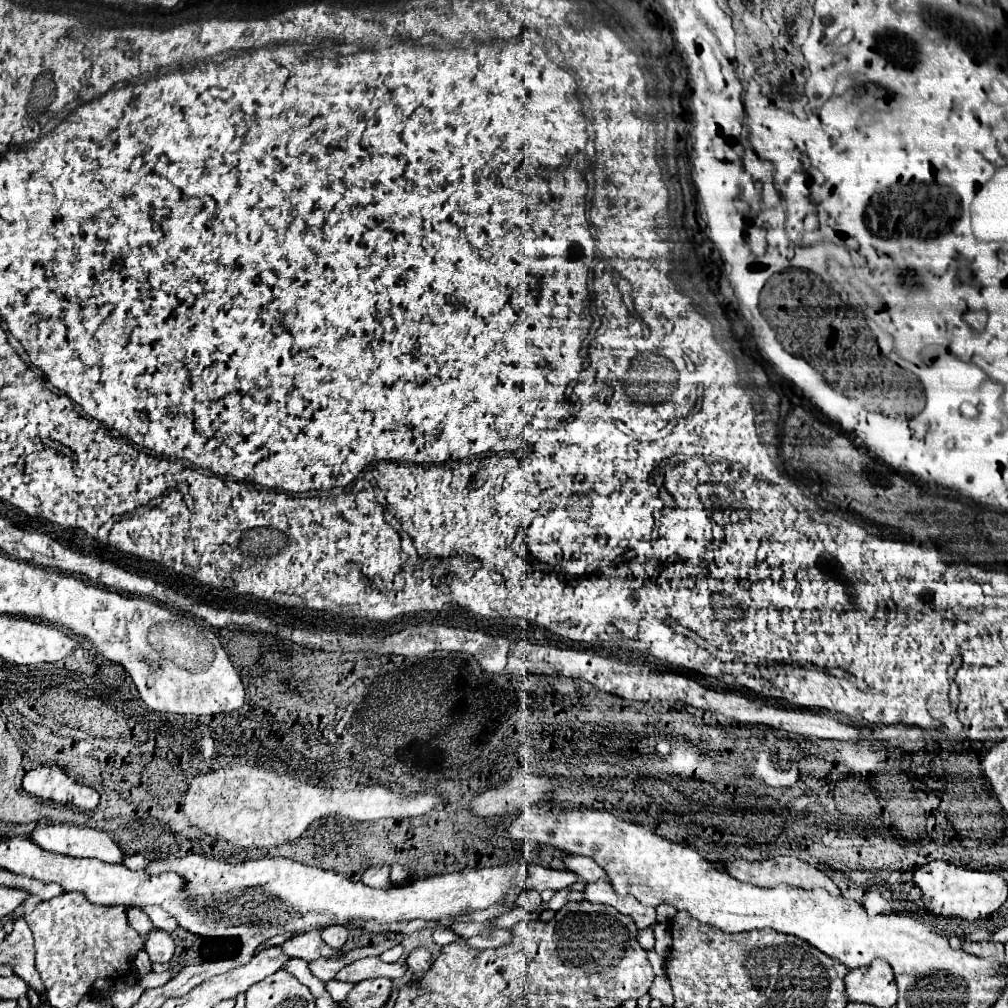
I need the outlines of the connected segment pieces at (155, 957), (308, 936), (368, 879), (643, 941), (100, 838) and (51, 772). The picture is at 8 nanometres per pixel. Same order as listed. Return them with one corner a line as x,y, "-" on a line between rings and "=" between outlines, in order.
154,929
154,931
148,933
144,949
150,955
152,963
168,963
174,955
174,941
168,933
=
310,931
304,935
294,935
292,939
276,945
282,949
282,953
288,953
288,957
300,957
304,961
314,961
318,957
328,957
330,953
336,953
330,949
322,939
320,931
=
382,865
382,867
370,867
368,871
364,871
362,875
362,883
370,885
374,889
390,889
392,881
390,881
390,867
=
650,927
638,931
638,943
640,943
646,951
654,951
654,943
656,943
656,939
654,939
654,933
652,933
=
46,825
32,833
32,841
46,851
62,853
68,857
92,857
106,863
122,863
122,849
104,833
78,825
=
38,767
28,771
22,779
22,789
38,799
84,811
96,809
100,801
100,795
94,789
74,783
60,767

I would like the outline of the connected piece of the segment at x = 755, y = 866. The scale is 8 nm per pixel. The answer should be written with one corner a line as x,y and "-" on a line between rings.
774,857
768,861
744,861
730,859
724,869
738,881
758,885
758,887
774,887
778,883
786,883
798,889
822,887
830,895
840,895
840,887
820,869
812,867
798,857

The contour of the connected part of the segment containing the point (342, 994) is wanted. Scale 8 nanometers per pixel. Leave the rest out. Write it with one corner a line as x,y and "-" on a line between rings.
326,981
326,989
328,989
328,993
332,995
332,999
334,1001
338,1001
338,1003
346,1003
346,997
348,997
348,993
350,993
350,989
352,989
354,985
352,983
340,983
340,981

